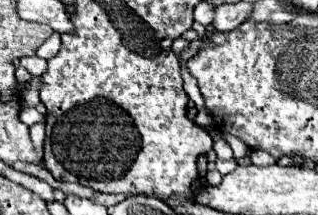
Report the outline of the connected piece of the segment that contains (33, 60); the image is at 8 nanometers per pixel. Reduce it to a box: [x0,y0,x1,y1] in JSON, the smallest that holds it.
[19,55,47,75]

